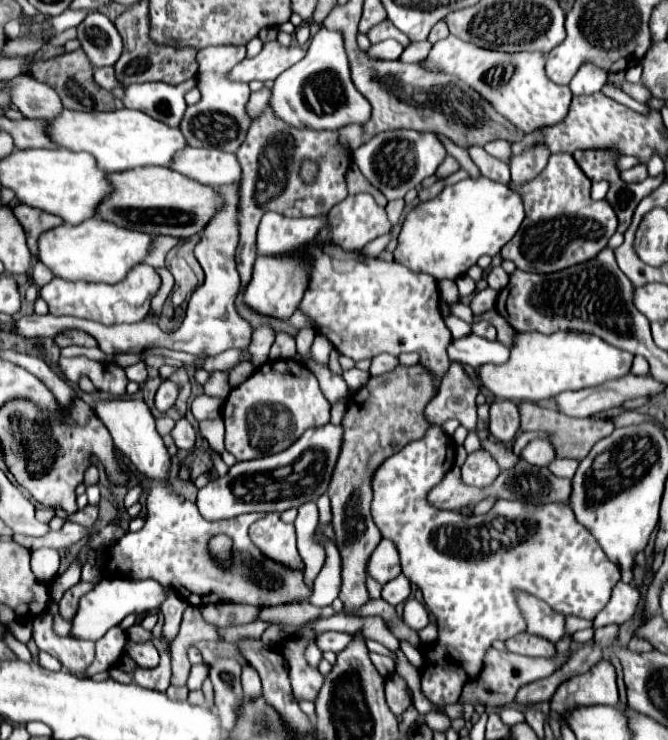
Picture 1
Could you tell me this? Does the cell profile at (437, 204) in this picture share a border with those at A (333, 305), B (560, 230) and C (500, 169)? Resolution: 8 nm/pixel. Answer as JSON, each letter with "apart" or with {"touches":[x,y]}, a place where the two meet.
{"A":{"touches":[415,271]},"B":{"touches":[524,213]},"C":{"touches":[494,180]}}

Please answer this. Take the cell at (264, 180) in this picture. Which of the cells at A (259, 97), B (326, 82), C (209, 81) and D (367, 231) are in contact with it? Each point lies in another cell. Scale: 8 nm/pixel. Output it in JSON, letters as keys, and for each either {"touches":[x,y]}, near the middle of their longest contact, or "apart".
{"A":{"touches":[260,114]},"B":{"touches":[298,127]},"C":{"touches":[244,138]},"D":{"touches":[335,205]}}

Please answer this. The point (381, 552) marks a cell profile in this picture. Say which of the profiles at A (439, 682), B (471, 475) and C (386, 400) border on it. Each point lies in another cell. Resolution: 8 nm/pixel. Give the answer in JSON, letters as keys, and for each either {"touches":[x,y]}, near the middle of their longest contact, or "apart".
{"A":{"touches":[396,551]},"B":"apart","C":{"touches":[370,556]}}

